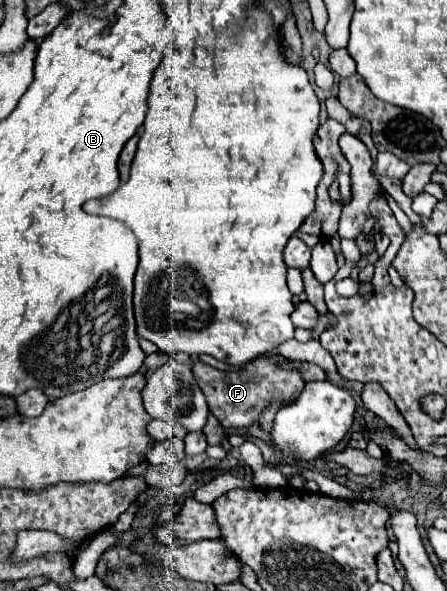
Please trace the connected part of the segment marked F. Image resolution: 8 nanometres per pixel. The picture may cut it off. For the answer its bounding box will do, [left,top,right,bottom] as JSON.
[192,356,304,430]

